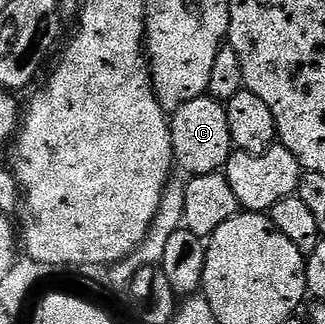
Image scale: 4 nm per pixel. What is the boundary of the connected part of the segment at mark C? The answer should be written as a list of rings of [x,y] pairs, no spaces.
[[[205,94],[186,102],[170,116],[172,129],[172,158],[177,169],[189,177],[219,172],[228,163],[234,151],[230,138],[228,109],[221,101]]]

